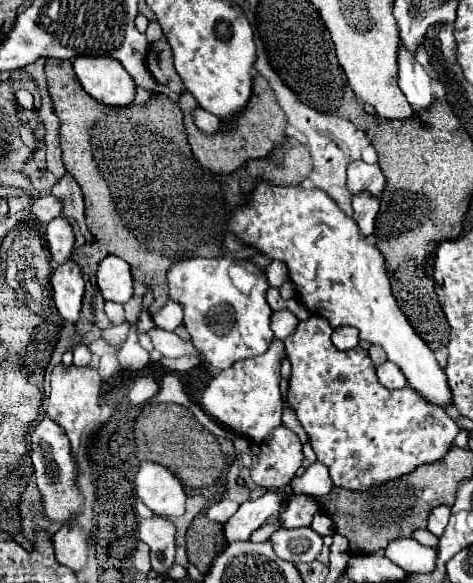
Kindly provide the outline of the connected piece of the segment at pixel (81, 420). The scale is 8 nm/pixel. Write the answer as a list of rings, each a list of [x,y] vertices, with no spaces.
[[[58,364],[52,372],[52,390],[50,390],[50,398],[46,400],[46,414],[56,420],[56,424],[66,428],[66,434],[72,442],[72,452],[78,450],[80,446],[80,436],[84,432],[84,428],[96,420],[100,416],[100,404],[98,404],[98,396],[100,396],[100,376],[94,368],[90,366],[64,366]]]

